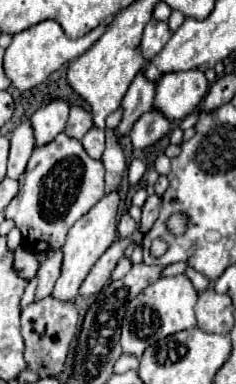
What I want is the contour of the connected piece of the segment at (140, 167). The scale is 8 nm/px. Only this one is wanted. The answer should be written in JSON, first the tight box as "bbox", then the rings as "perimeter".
{"bbox":[127,160,147,184],"perimeter":[[[133,160],[127,168],[128,181],[137,184],[146,172],[147,164],[142,160]]]}

